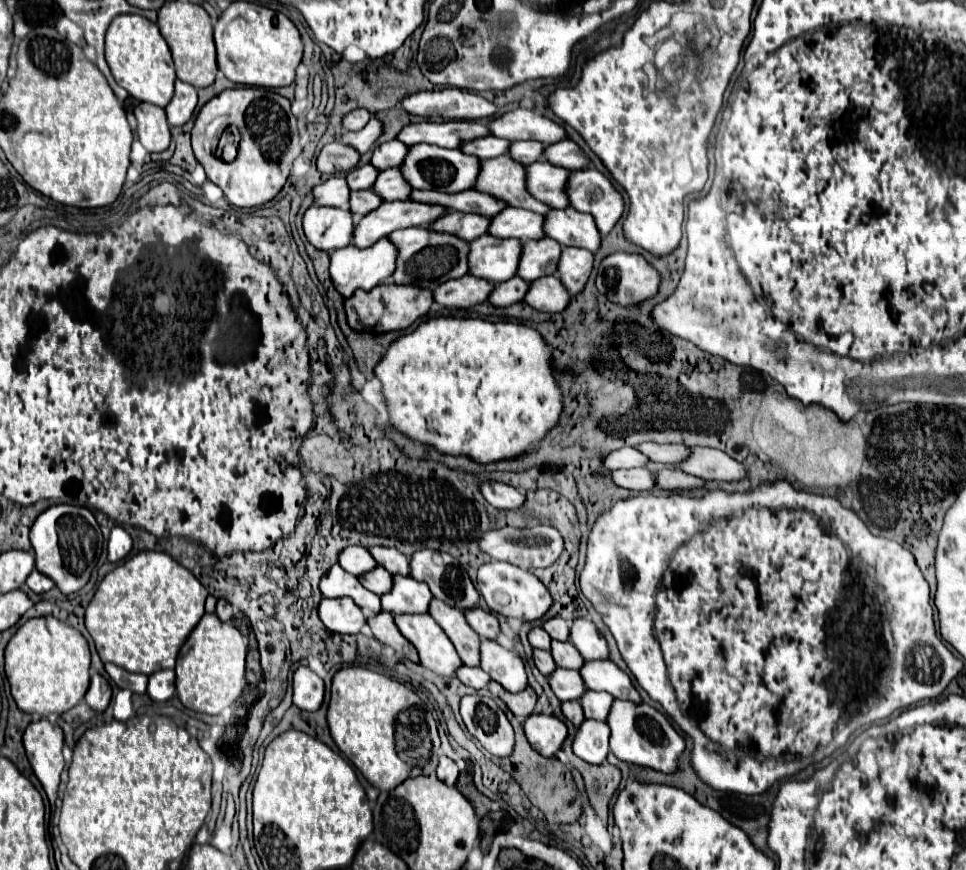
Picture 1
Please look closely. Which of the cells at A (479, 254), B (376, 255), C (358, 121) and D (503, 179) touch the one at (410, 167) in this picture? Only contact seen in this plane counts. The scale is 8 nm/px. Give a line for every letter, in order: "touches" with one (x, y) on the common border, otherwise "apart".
A: apart
B: apart
C: apart
D: touches (479, 174)

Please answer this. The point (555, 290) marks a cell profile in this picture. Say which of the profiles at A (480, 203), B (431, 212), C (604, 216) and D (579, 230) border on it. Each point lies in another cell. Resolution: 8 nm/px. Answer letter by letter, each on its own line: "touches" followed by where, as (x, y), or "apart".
A: apart
B: apart
C: apart
D: apart

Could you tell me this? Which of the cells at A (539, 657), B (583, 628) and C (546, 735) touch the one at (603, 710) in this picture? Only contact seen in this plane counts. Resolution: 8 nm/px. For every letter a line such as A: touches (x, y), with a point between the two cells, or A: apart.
A: apart
B: apart
C: apart

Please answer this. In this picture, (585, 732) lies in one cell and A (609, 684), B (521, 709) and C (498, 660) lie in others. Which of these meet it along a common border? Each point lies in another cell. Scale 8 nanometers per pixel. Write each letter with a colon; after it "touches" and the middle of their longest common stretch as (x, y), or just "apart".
A: apart
B: apart
C: apart

